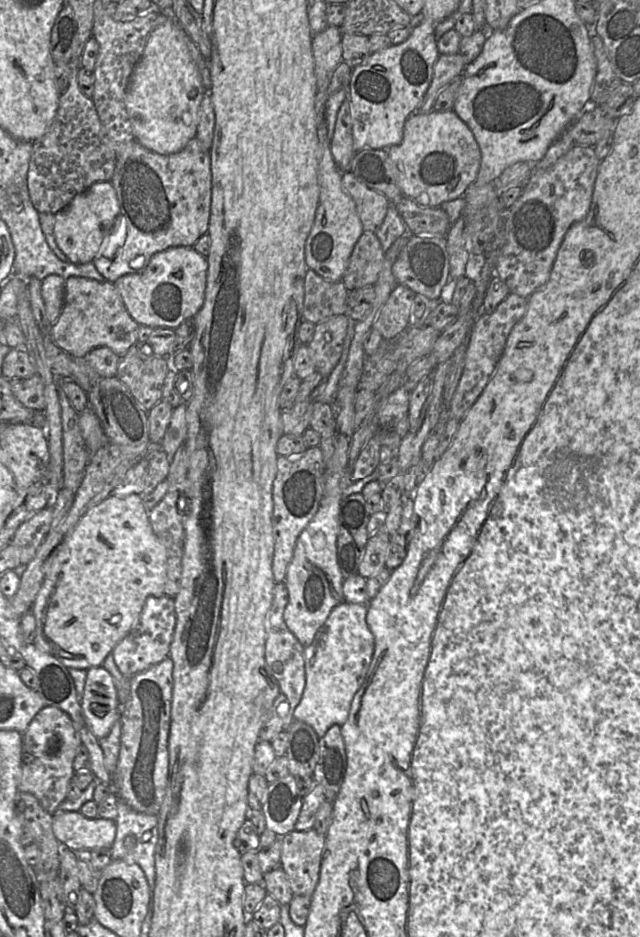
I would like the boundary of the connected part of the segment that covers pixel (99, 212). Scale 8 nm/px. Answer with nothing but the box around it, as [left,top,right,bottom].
[54,181,119,264]

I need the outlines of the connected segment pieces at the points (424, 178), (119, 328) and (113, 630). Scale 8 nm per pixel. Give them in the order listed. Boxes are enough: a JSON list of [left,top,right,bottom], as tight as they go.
[[386,110,480,207],[51,276,140,358],[32,494,166,670]]

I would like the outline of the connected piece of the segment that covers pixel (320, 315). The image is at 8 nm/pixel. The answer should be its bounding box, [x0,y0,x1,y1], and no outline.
[298,269,348,344]

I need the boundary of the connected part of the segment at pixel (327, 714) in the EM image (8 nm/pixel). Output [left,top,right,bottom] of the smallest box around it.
[294,602,374,738]

